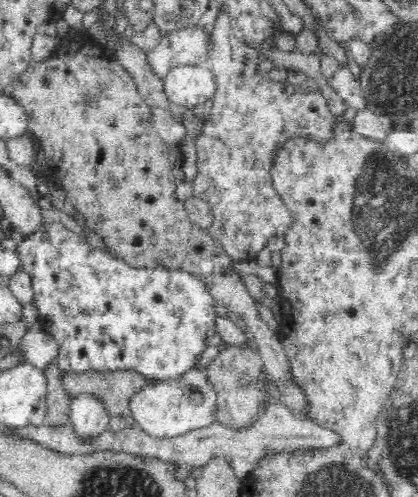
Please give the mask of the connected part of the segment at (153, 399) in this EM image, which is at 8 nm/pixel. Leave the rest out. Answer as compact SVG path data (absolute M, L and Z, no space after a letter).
M192 368L176 380L162 380L146 386L132 396L132 414L135 422L150 438L178 437L187 432L206 428L217 422L218 395L205 373Z

